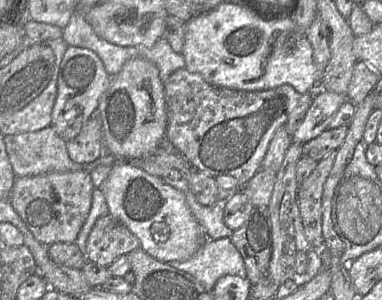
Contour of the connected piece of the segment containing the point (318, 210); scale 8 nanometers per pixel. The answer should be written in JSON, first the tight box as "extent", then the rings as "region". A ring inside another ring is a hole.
{"extent":[297,150,337,248],"region":[[[337,150],[320,160],[310,176],[300,184],[297,203],[310,248],[318,248],[324,242],[322,234],[322,195],[324,184],[333,167]]]}

